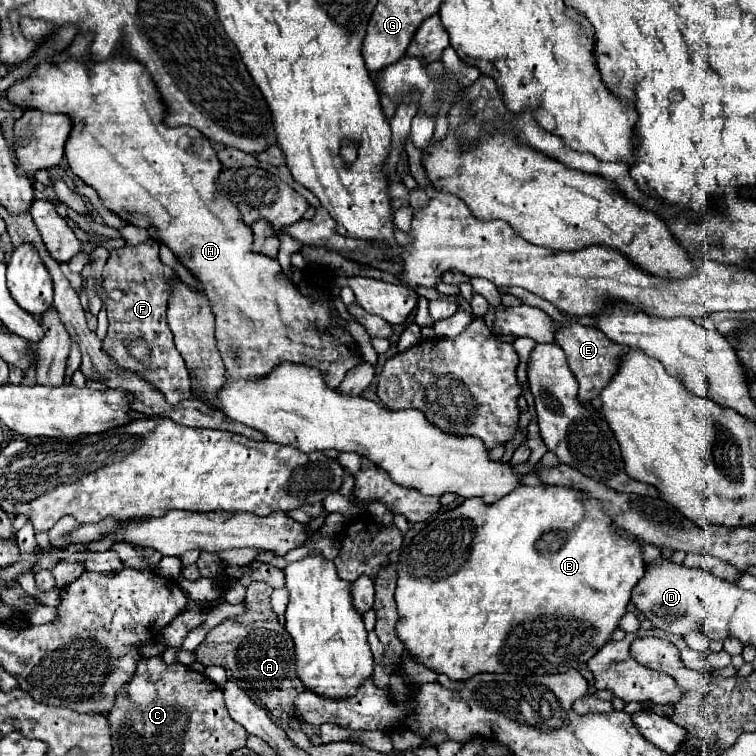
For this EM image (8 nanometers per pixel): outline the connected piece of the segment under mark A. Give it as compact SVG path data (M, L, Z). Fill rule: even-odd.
M258 581L248 585L248 593L244 603L248 605L248 613L240 617L230 617L208 631L206 641L196 649L198 661L204 665L222 665L230 679L240 683L242 689L260 699L260 703L268 709L268 713L276 721L292 721L296 717L294 699L302 691L306 691L304 683L296 675L296 655L290 633L278 623L278 617L270 609L270 593L268 585Z

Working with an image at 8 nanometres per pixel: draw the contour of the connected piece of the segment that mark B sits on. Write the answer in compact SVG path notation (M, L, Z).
M520 485L506 497L486 503L482 497L470 497L452 511L440 511L428 521L428 525L400 549L400 561L396 565L398 585L396 585L396 605L400 621L396 623L396 633L404 643L404 649L414 655L420 663L436 673L444 673L454 681L464 681L474 673L514 673L514 675L546 675L564 673L578 669L590 657L598 653L600 647L612 637L626 607L632 597L632 589L642 579L646 563L642 559L642 543L638 539L628 539L620 533L614 519L604 511L602 501L580 493L578 489L564 485Z

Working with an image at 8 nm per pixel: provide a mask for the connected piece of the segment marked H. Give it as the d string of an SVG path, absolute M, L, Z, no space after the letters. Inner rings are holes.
M54 57L50 63L40 63L36 67L36 71L20 83L14 83L8 89L8 99L14 105L20 107L34 107L34 109L46 109L50 113L70 113L70 117L74 117L74 133L70 133L70 141L66 141L66 159L68 165L72 167L72 171L90 187L94 187L98 191L98 195L102 197L104 205L114 211L116 215L120 215L124 221L138 225L138 227L146 227L150 231L150 235L156 241L166 243L174 255L198 277L200 281L200 291L206 293L214 305L214 315L216 315L216 337L218 337L218 349L222 353L224 365L226 365L226 373L230 373L230 377L262 377L262 373L268 373L274 365L278 365L278 361L304 361L306 365L314 365L318 369L322 369L326 373L326 381L330 381L330 385L338 387L344 381L344 375L348 373L348 369L352 369L354 365L358 365L360 357L359 345L336 323L330 321L330 307L326 303L320 301L312 301L310 297L302 295L282 273L280 265L276 259L270 257L262 257L260 253L250 253L250 241L252 241L252 229L248 225L242 225L240 221L240 211L236 209L236 205L232 201L226 199L226 195L222 193L222 189L218 189L218 173L222 169L216 151L212 149L210 141L200 133L196 128L187 125L178 127L166 127L162 125L162 101L158 101L158 93L154 93L154 85L150 85L150 77L146 77L146 69L142 69L138 65L138 61L100 61L98 65L90 65L90 69L86 69L86 65L82 65L82 59L66 59L66 57Z

